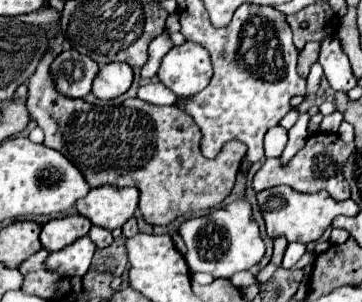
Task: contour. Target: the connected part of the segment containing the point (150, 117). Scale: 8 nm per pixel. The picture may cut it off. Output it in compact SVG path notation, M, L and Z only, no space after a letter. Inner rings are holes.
M48 52L42 58L38 72L34 72L34 76L30 78L26 108L44 130L44 144L72 160L72 164L82 172L90 188L100 188L106 184L118 188L136 186L140 190L140 212L144 220L152 226L168 226L180 216L188 216L192 212L208 212L230 194L236 174L240 172L240 162L246 156L246 144L230 142L214 160L208 160L200 152L202 132L198 132L198 124L194 124L194 120L190 120L190 116L186 116L186 112L182 112L180 108L156 106L140 98L128 98L118 106L92 106L84 100L66 98L56 92L54 82L50 80L48 68L52 60L54 54Z

